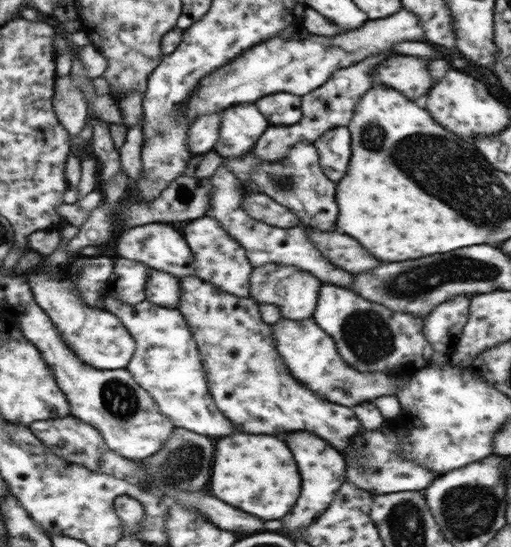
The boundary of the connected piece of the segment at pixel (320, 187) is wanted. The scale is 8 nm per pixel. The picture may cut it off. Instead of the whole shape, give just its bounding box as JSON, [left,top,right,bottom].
[222,143,338,231]

